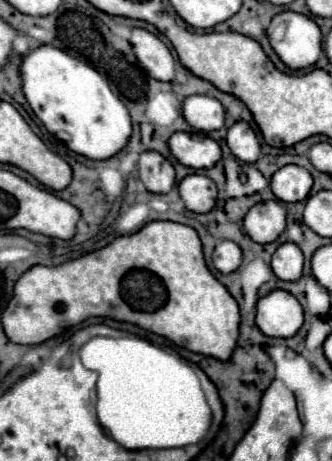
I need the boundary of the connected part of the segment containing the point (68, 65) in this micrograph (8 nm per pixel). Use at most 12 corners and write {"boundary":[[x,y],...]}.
{"boundary":[[43,45],[23,93],[51,135],[103,161],[131,117],[106,75]]}

